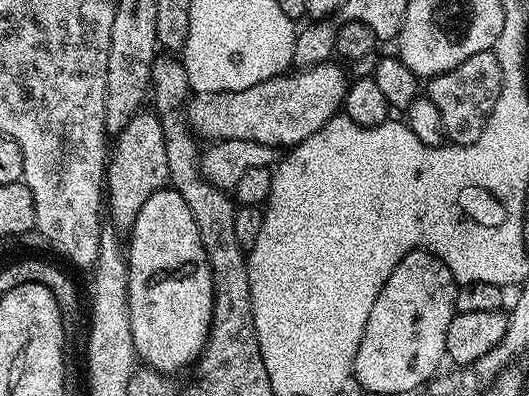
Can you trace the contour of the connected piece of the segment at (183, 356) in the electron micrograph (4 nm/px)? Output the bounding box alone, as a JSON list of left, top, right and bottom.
[126,188,214,376]

